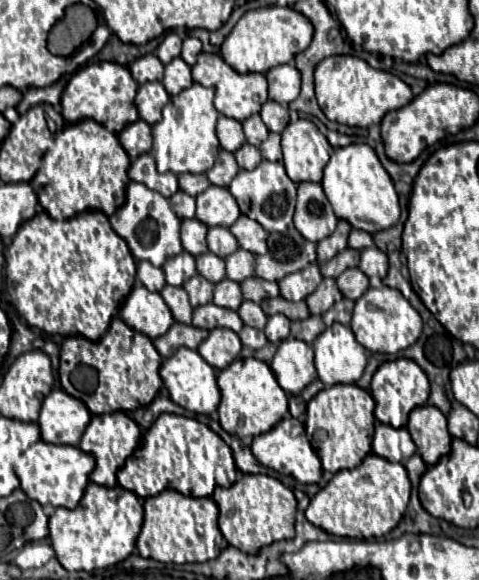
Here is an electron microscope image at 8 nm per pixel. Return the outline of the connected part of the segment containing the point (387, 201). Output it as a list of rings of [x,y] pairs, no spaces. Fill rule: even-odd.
[[[354,143],[336,149],[330,155],[328,165],[324,167],[322,187],[328,201],[332,203],[332,209],[336,211],[336,217],[346,219],[352,227],[368,231],[370,235],[392,227],[400,217],[398,193],[394,189],[394,183],[382,167],[376,151],[366,143]]]

